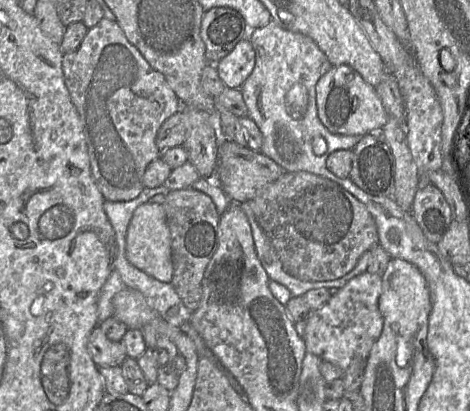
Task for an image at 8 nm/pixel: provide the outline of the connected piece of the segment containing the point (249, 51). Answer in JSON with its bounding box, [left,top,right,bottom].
[217,40,256,89]

